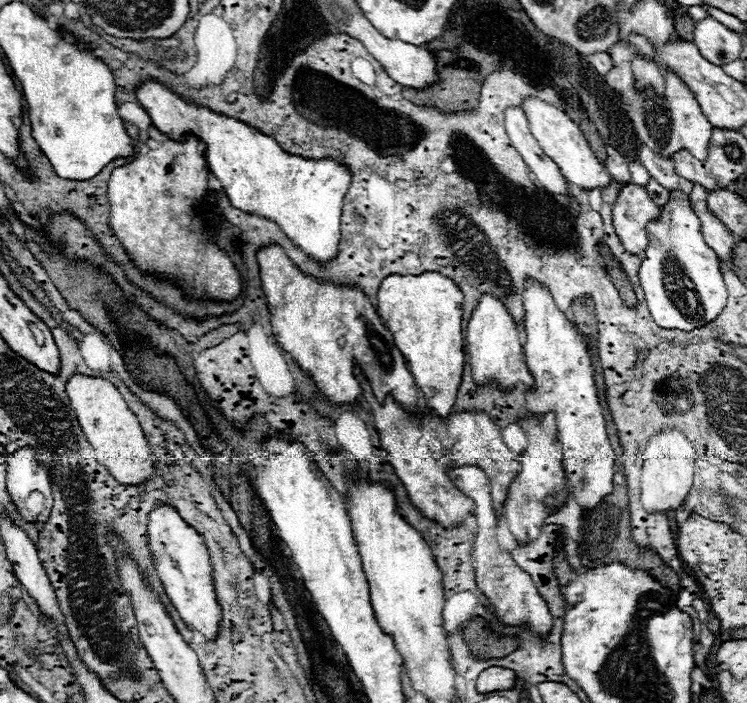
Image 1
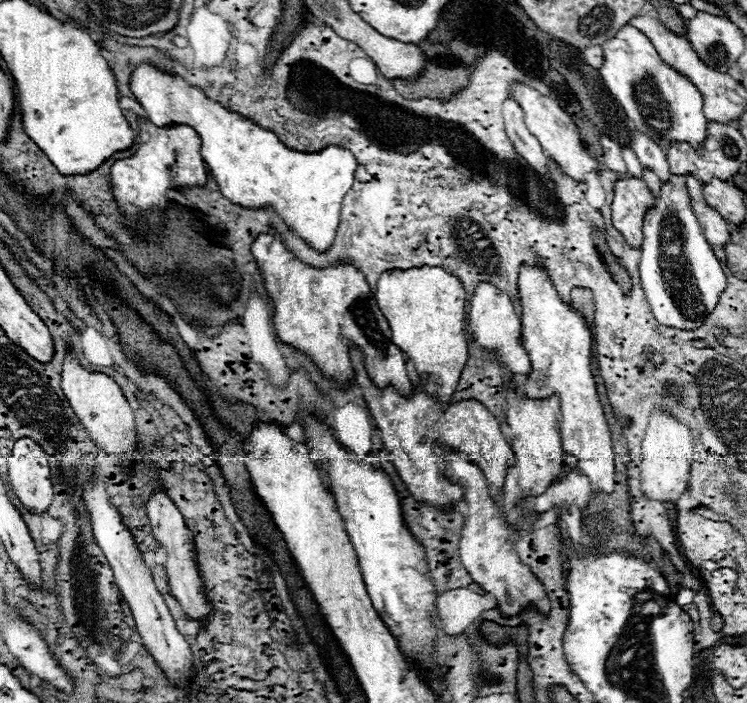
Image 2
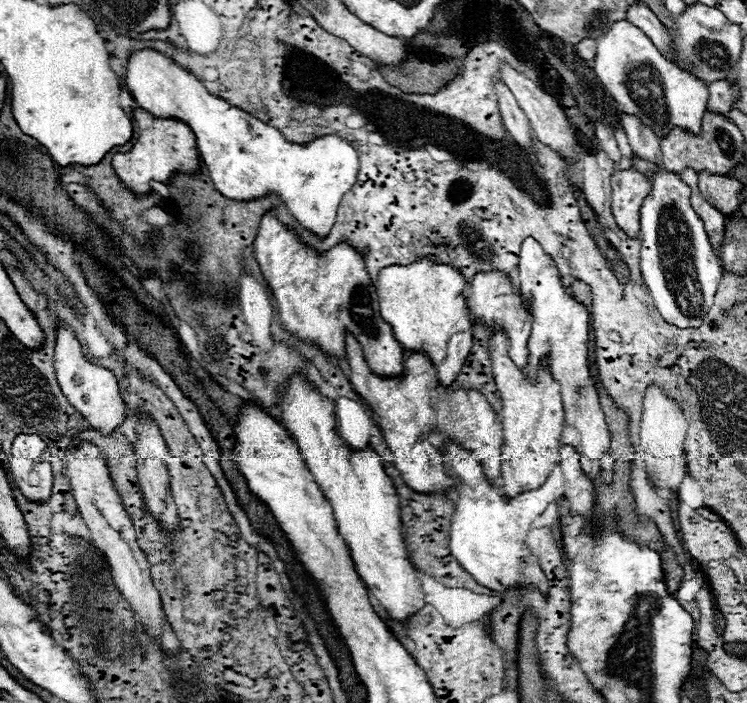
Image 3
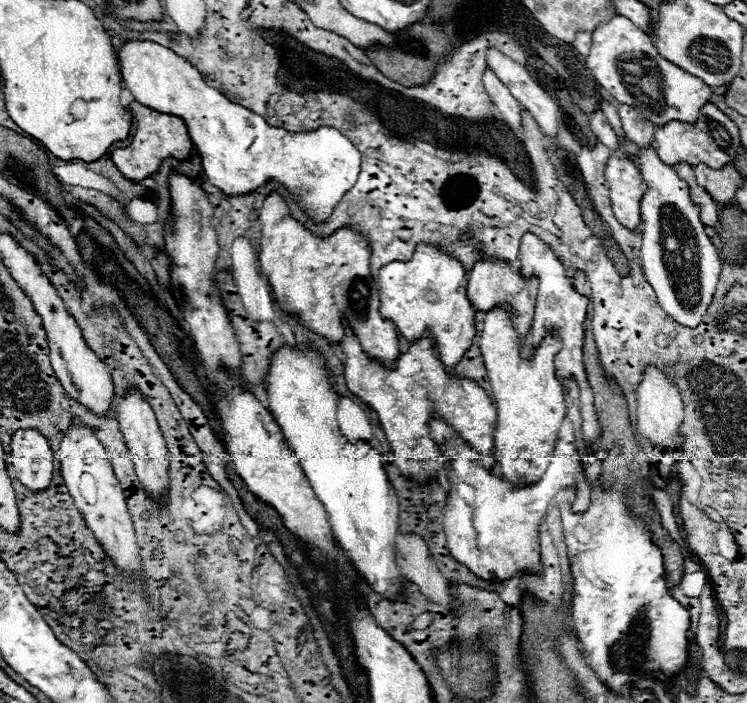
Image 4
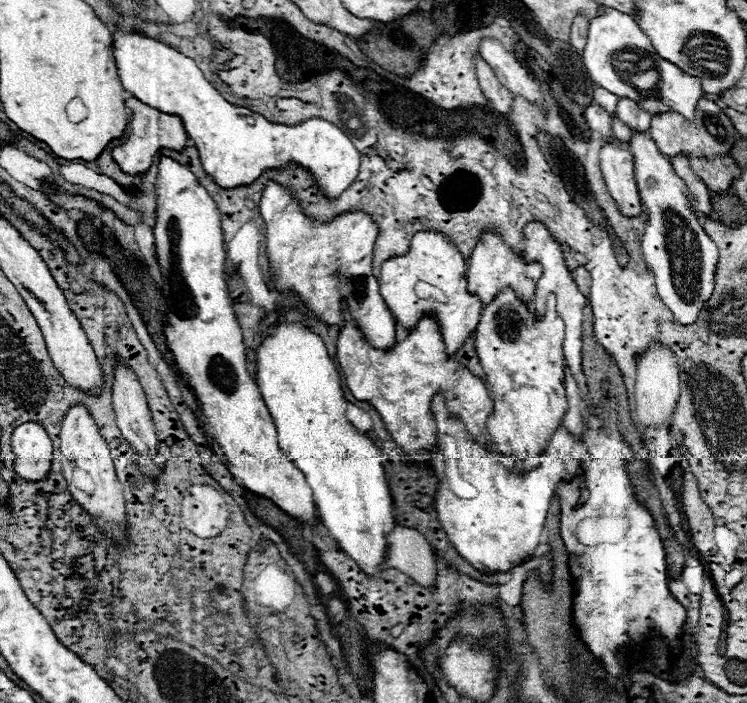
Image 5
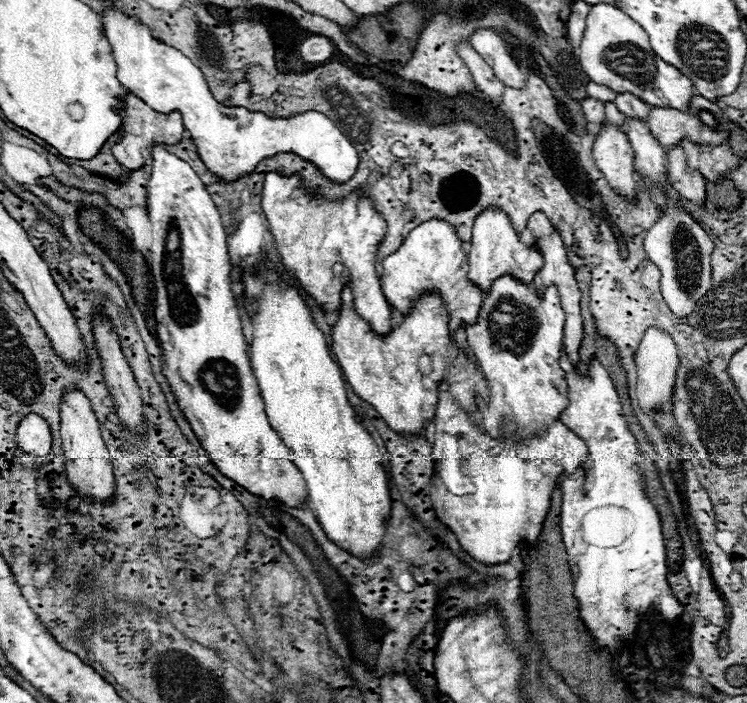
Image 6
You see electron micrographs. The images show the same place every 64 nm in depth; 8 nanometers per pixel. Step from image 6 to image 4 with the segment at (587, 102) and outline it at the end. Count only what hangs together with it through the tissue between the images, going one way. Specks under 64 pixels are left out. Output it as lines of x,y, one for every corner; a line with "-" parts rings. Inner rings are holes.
596,110
588,118
590,118
590,128
596,134
596,138
600,142
604,142
610,152
618,152
618,138
616,138
612,126
608,124
608,120
604,118
604,114
600,110

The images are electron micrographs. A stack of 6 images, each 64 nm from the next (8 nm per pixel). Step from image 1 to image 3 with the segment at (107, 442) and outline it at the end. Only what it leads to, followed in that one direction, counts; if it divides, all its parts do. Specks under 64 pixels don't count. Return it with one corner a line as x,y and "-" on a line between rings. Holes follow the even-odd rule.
62,322
56,328
56,346
54,346
54,370
56,370
56,378
58,384
64,392
64,396
70,400
70,404
80,410
80,414
92,424
94,430
100,432
110,432
116,426
120,426
124,422
124,400
120,396
118,390
118,382
114,378
114,374
104,368
104,366
96,366
92,364
84,352
82,346
78,342
78,336
74,334
74,330
70,326
64,326

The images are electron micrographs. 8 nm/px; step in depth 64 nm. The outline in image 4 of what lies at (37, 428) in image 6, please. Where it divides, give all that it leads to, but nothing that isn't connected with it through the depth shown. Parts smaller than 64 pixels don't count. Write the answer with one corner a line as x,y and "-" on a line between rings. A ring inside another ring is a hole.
20,428
12,434
10,462
16,478
32,490
48,488
52,480
52,450
48,440
32,428

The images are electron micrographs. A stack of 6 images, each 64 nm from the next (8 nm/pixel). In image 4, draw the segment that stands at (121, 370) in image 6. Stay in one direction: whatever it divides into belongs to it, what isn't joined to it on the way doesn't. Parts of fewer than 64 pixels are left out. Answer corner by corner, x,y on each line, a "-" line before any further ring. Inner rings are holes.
130,388
124,396
118,396
116,420
120,424
124,442
128,444
128,450
132,452
134,468
136,468
136,474
138,474
142,486
148,492
152,492
154,498
162,498
162,494
168,490
168,450
164,446
164,438
156,424
154,412
138,388

